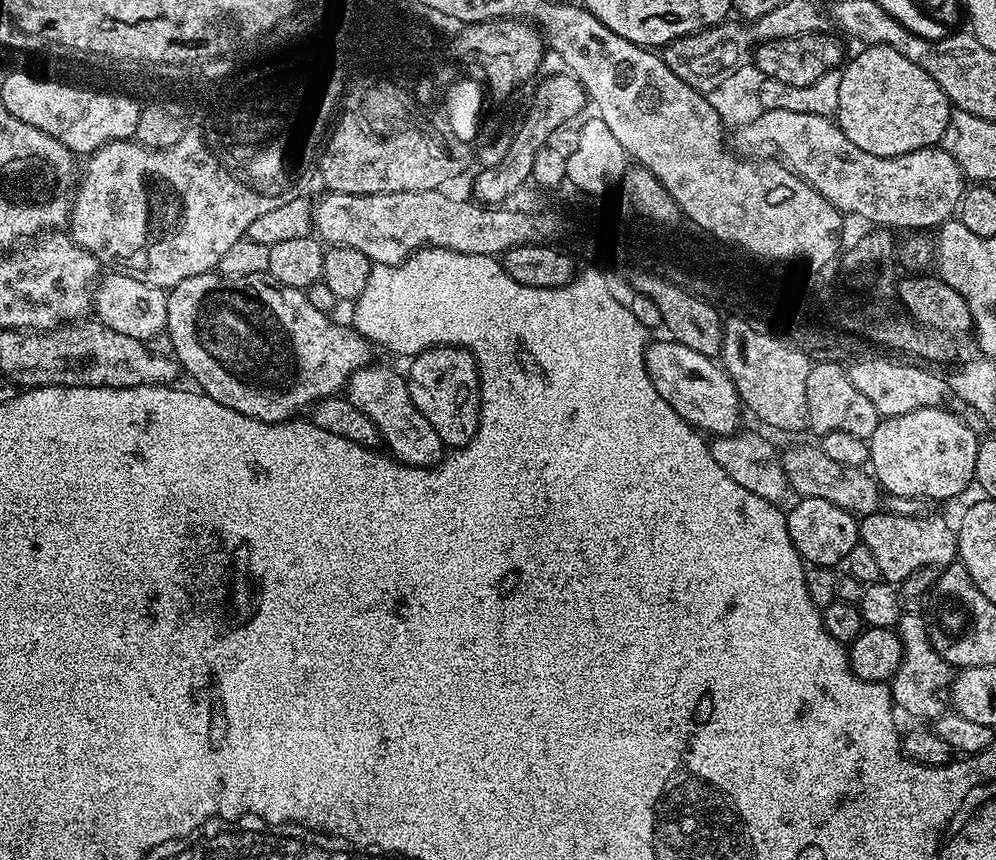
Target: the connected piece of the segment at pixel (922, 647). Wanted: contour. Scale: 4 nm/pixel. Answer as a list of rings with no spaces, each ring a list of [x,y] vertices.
[[[904,612],[898,625],[900,641],[902,642],[902,662],[895,676],[890,681],[890,691],[897,709],[900,708],[908,716],[917,716],[917,721],[931,722],[937,720],[946,711],[945,699],[954,679],[954,669],[934,650],[928,637],[927,623],[920,612]]]

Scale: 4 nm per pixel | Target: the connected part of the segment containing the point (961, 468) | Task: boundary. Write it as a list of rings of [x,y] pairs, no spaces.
[[[923,408],[910,414],[881,419],[870,438],[870,468],[885,493],[893,496],[919,496],[929,501],[948,500],[958,495],[967,484],[973,483],[974,454],[978,454],[980,440],[946,408]]]

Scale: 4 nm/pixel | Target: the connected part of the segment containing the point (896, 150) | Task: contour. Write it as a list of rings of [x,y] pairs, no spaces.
[[[873,44],[860,51],[864,52],[858,53],[852,61],[849,59],[843,65],[841,86],[838,89],[838,106],[834,119],[846,138],[850,138],[854,146],[866,150],[866,154],[879,156],[901,156],[939,145],[944,139],[946,122],[954,111],[942,86],[938,86],[938,82],[934,82],[934,78],[930,78],[930,74],[926,74],[922,66],[914,66],[910,58],[902,58],[902,54],[898,54],[898,50],[890,46]]]

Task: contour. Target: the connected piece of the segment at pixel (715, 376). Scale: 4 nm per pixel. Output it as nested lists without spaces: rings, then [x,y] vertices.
[[[663,338],[657,342],[649,343],[644,350],[644,369],[648,372],[652,385],[662,394],[662,398],[674,410],[674,414],[681,416],[684,421],[691,424],[693,428],[701,433],[709,434],[713,437],[730,436],[741,427],[740,412],[742,405],[740,396],[736,393],[734,382],[729,378],[727,372],[713,357],[706,354],[698,354],[698,350],[690,350],[690,346],[682,346],[677,340]]]

